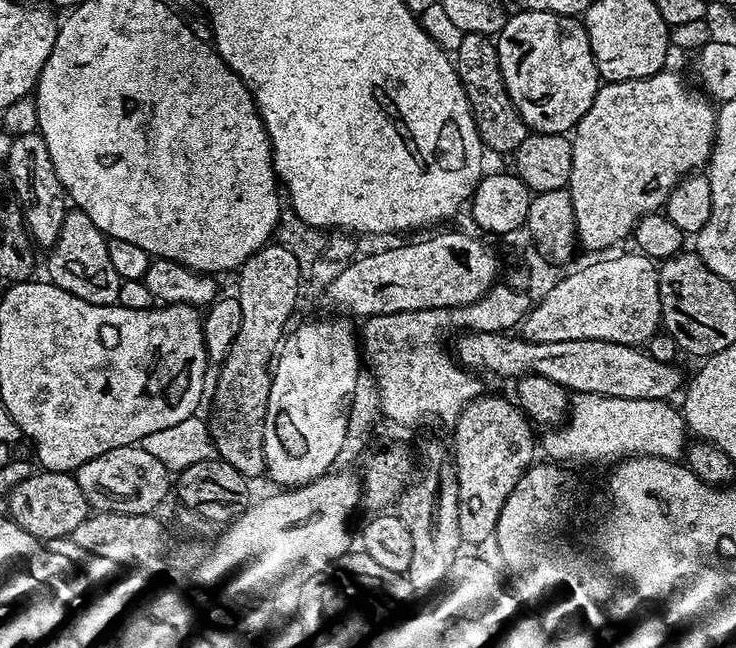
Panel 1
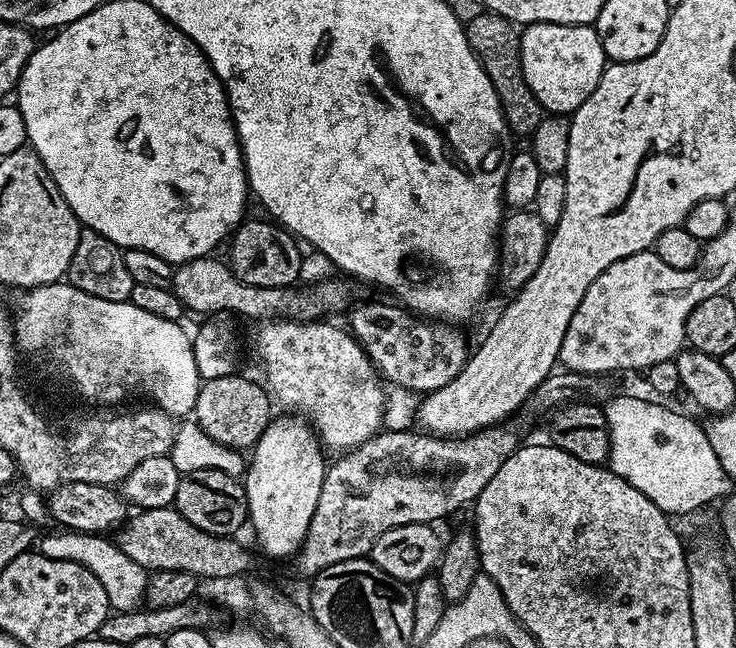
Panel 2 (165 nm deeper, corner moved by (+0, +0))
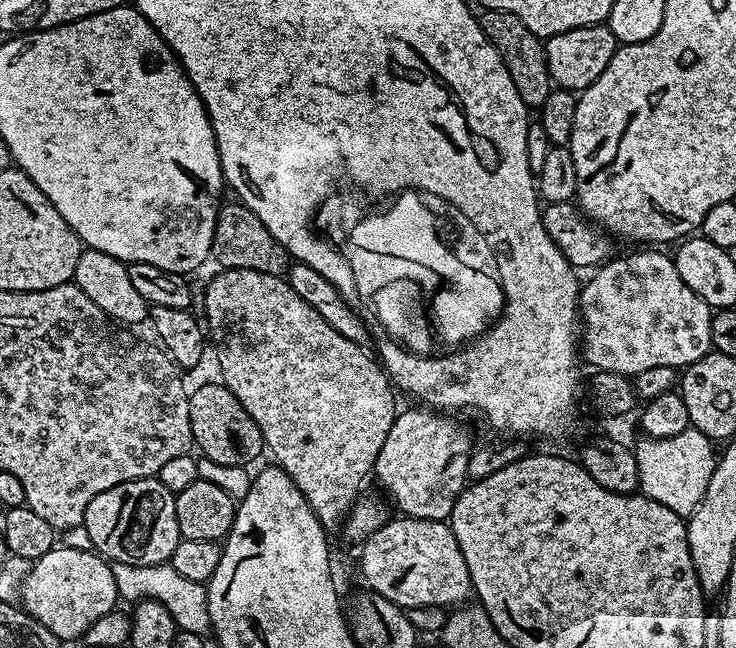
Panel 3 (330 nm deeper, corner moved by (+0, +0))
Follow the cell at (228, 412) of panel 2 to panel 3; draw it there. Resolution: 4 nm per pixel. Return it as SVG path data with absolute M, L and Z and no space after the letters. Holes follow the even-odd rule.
M210 382L195 388L189 393L188 405L190 406L191 432L195 447L200 448L200 453L205 459L212 461L217 465L224 467L248 466L262 452L265 451L266 445L262 438L261 428L246 413L245 407L234 397L233 392L225 387L222 382Z

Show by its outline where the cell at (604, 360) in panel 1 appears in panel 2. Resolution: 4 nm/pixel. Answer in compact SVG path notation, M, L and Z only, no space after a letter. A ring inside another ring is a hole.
M368 300L360 305L357 303L351 309L352 336L364 348L377 373L389 385L408 388L417 394L427 394L446 386L446 382L453 380L468 361L470 344L468 348L467 338L456 329L459 327L451 323L417 318L409 309L392 303L383 304L380 300Z

